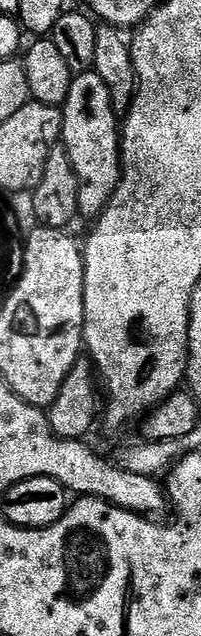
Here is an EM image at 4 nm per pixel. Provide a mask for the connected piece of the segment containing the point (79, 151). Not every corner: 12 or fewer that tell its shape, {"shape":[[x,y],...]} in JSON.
{"shape":[[78,74],[62,148],[79,211],[97,219],[119,186],[121,117],[105,79]]}

